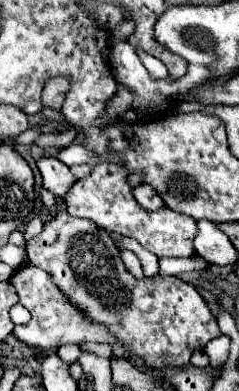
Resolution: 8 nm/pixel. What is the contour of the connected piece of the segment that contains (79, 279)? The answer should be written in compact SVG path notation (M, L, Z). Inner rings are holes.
M64 210L56 212L56 216L44 224L44 230L32 240L28 240L26 254L34 266L50 274L58 290L62 290L68 302L72 302L72 306L80 310L88 318L88 322L106 326L106 330L114 334L116 338L116 344L112 344L114 358L138 356L140 360L146 362L146 366L154 370L186 368L190 366L190 358L194 350L204 348L212 338L220 336L216 318L212 316L206 300L198 294L198 290L192 284L182 282L176 276L164 276L164 278L154 276L154 278L136 280L126 270L124 262L120 260L120 254L118 254L118 248L114 246L112 236L90 220L74 218Z

